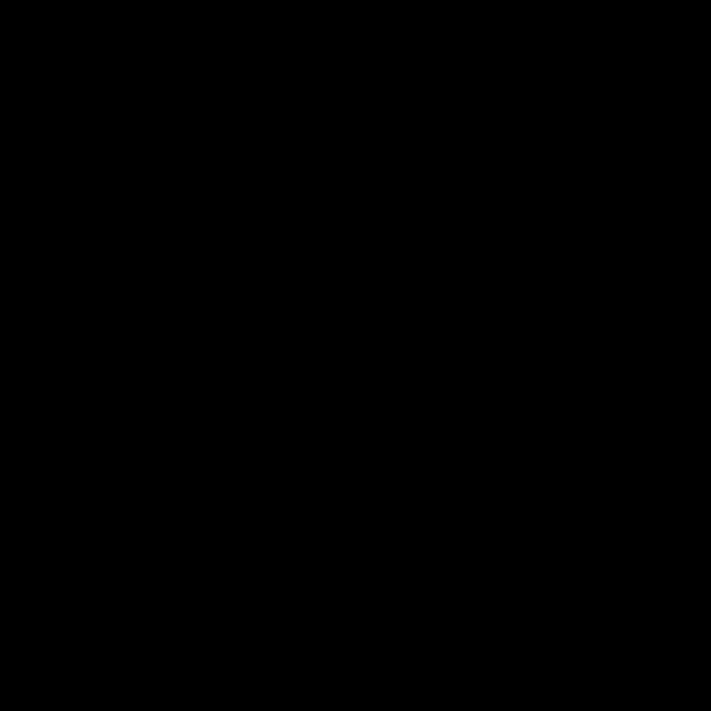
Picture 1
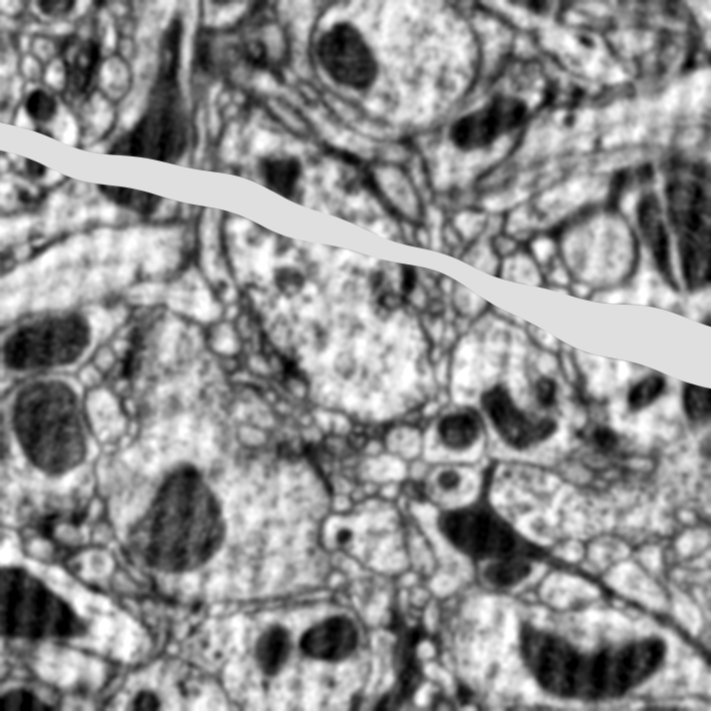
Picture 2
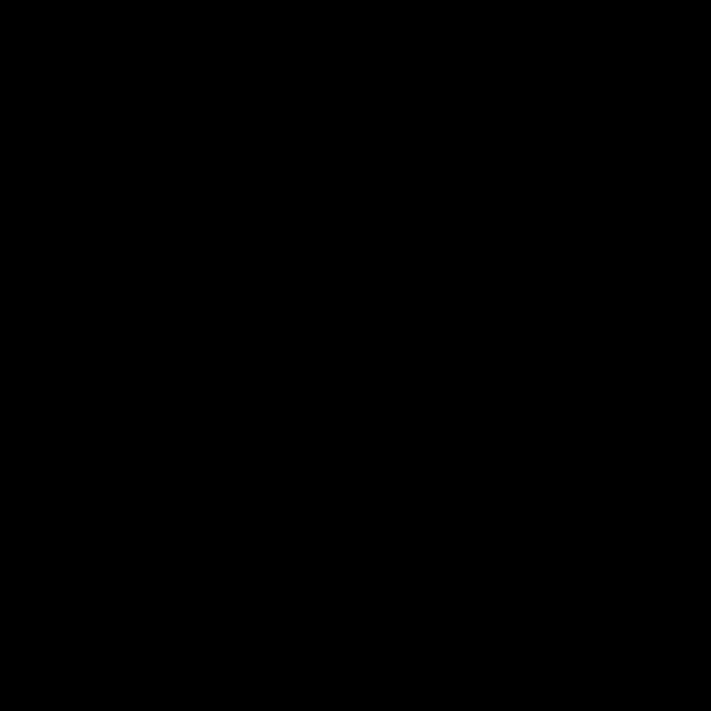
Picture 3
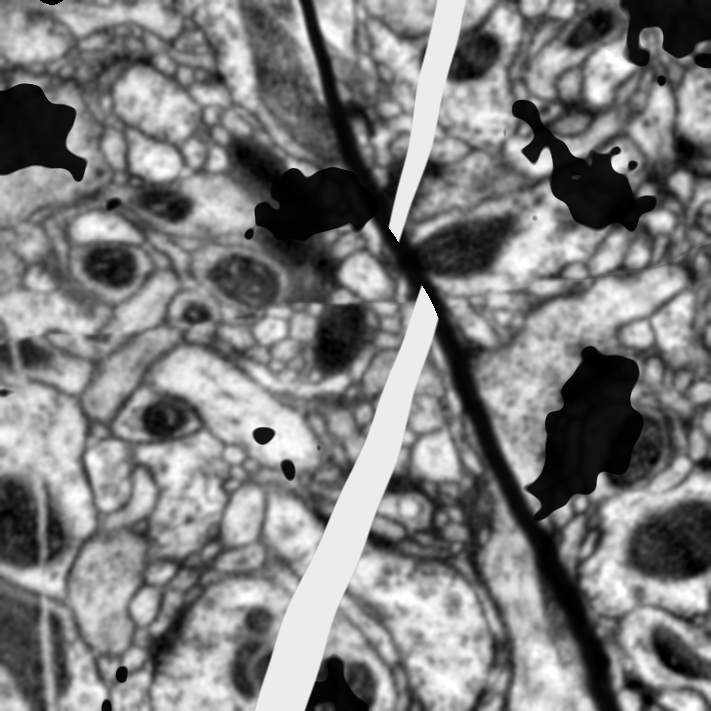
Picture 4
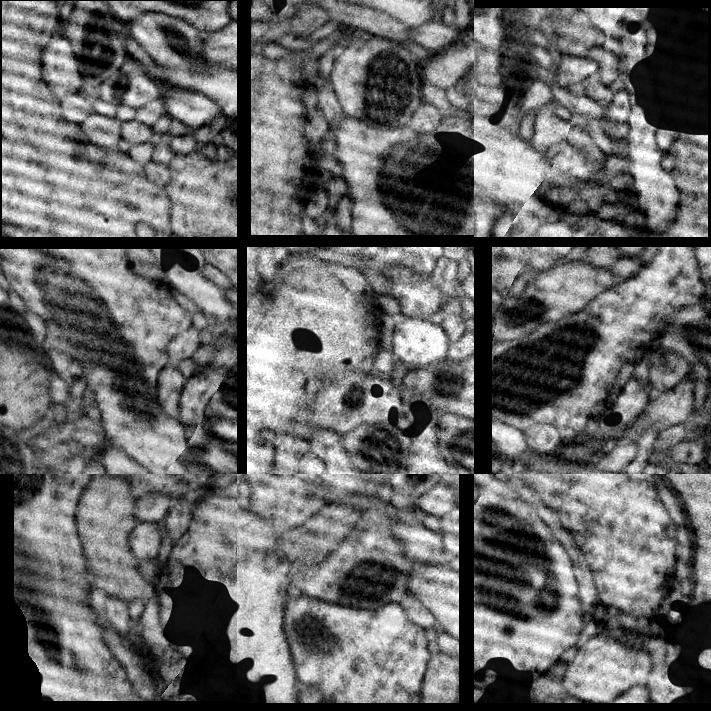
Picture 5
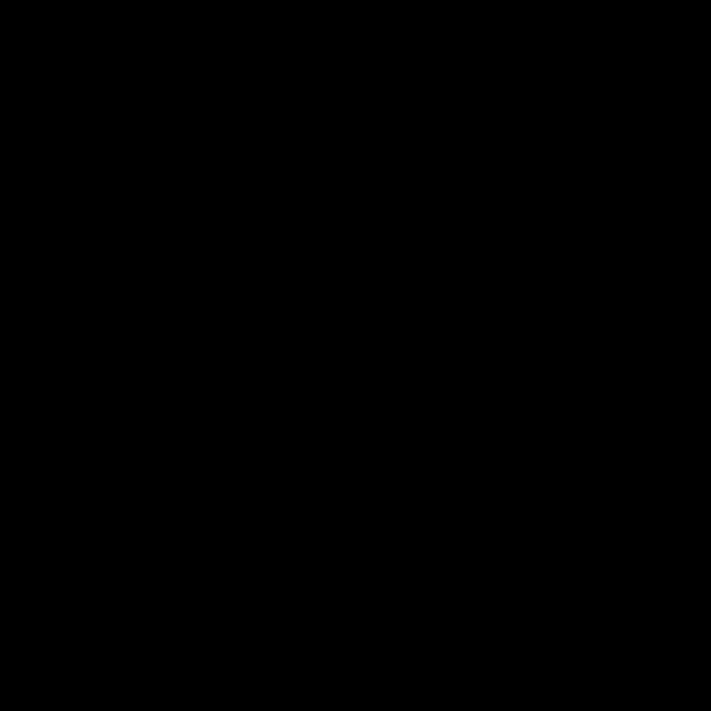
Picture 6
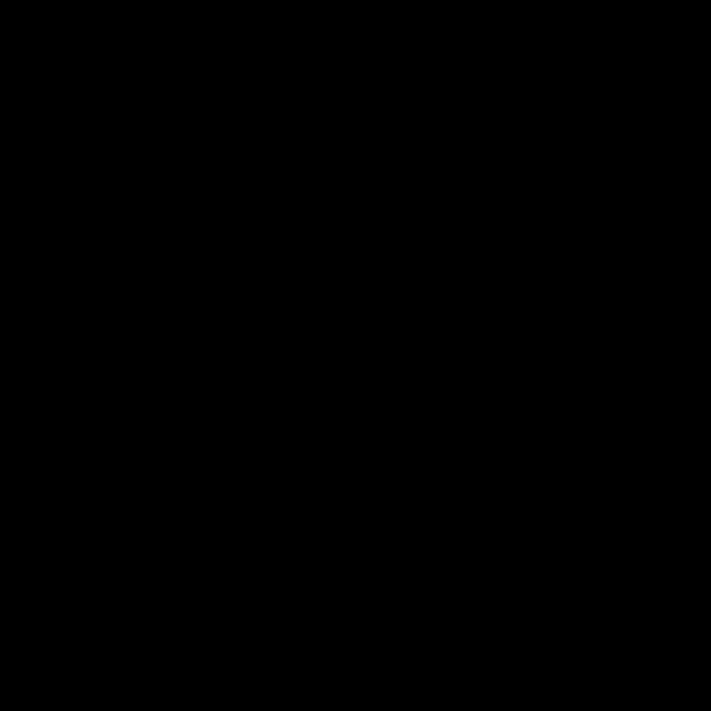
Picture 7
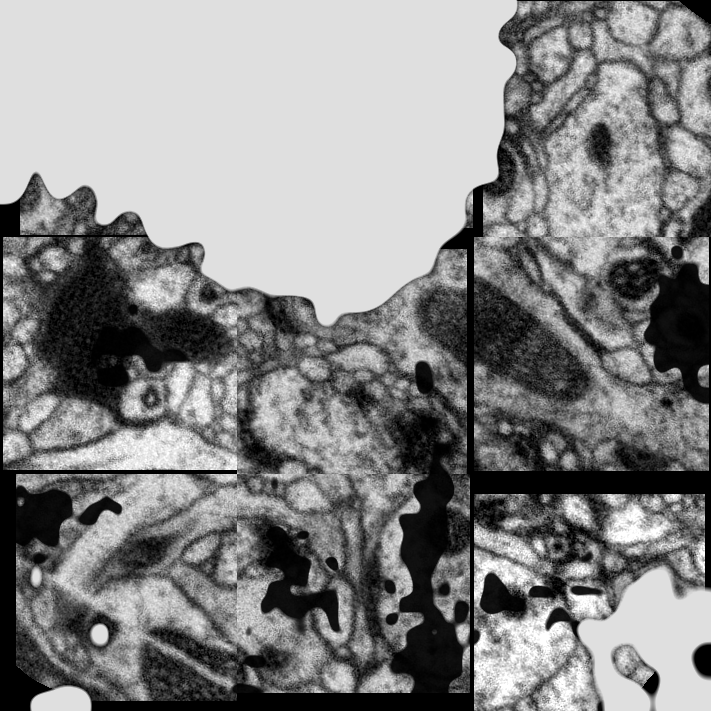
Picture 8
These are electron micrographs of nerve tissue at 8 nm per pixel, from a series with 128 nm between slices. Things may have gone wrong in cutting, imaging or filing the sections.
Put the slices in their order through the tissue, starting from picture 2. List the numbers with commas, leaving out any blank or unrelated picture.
2, 8, 4, 5

